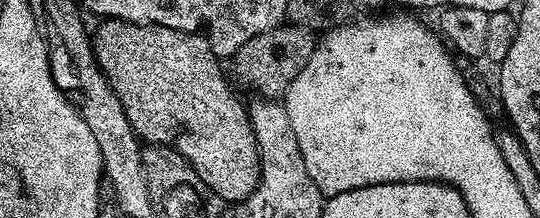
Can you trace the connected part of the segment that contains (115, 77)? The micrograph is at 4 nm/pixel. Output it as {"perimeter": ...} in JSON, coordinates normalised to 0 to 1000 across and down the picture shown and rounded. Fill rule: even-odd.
{"perimeter":[[[206,83],[194,87],[187,110],[193,115],[180,147],[174,147],[170,165],[170,239],[178,252],[178,280],[187,321],[191,321],[193,353],[206,376],[211,431],[219,431],[219,450],[226,468],[226,505],[233,505],[233,541],[261,647],[274,670],[317,670],[324,679],[333,711],[356,748],[363,784],[363,812],[393,876],[394,899],[424,927],[439,927],[437,917],[444,917],[444,927],[457,922],[481,830],[478,651],[470,633],[470,596],[459,537],[454,463],[444,463],[430,427],[430,404],[422,390],[422,367],[415,353],[413,321],[407,317],[407,294],[411,294],[409,261],[393,243],[393,216],[383,174],[372,165],[367,147],[339,147],[337,138],[309,128],[298,110],[244,110],[239,92],[209,92]]]}

